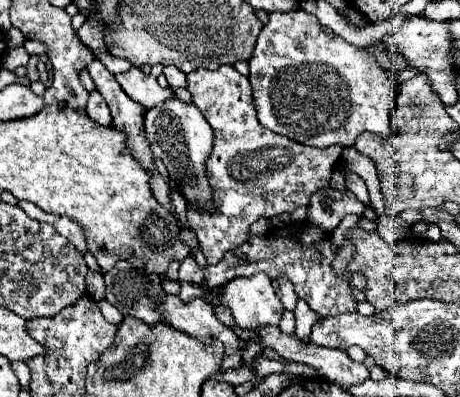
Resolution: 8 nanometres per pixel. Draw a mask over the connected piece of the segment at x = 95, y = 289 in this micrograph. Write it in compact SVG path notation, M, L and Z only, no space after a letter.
M88 271L86 273L86 285L88 285L88 293L94 297L94 299L102 299L104 297L104 279L98 271Z

